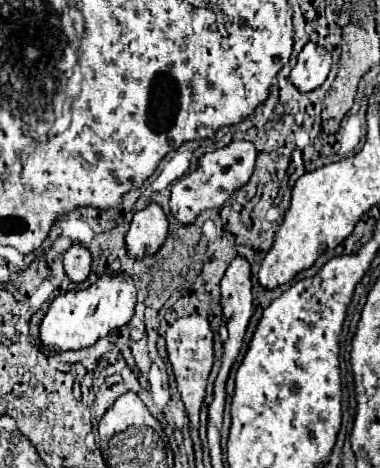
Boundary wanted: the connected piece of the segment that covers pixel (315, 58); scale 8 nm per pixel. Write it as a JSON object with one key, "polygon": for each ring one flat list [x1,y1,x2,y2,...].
{"polygon":[[307,43,297,57,297,65,293,67,289,79,301,93,309,93,325,83,329,69,331,53,317,43]]}

